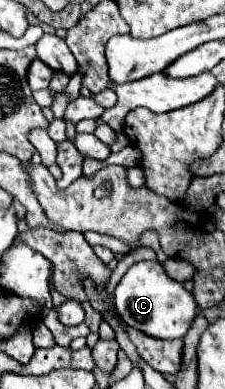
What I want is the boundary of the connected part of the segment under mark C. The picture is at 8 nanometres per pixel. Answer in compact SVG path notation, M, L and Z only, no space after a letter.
M139 261L129 267L115 287L113 297L115 309L127 325L157 339L181 339L197 315L197 303L193 295L181 283L173 281L159 261Z

